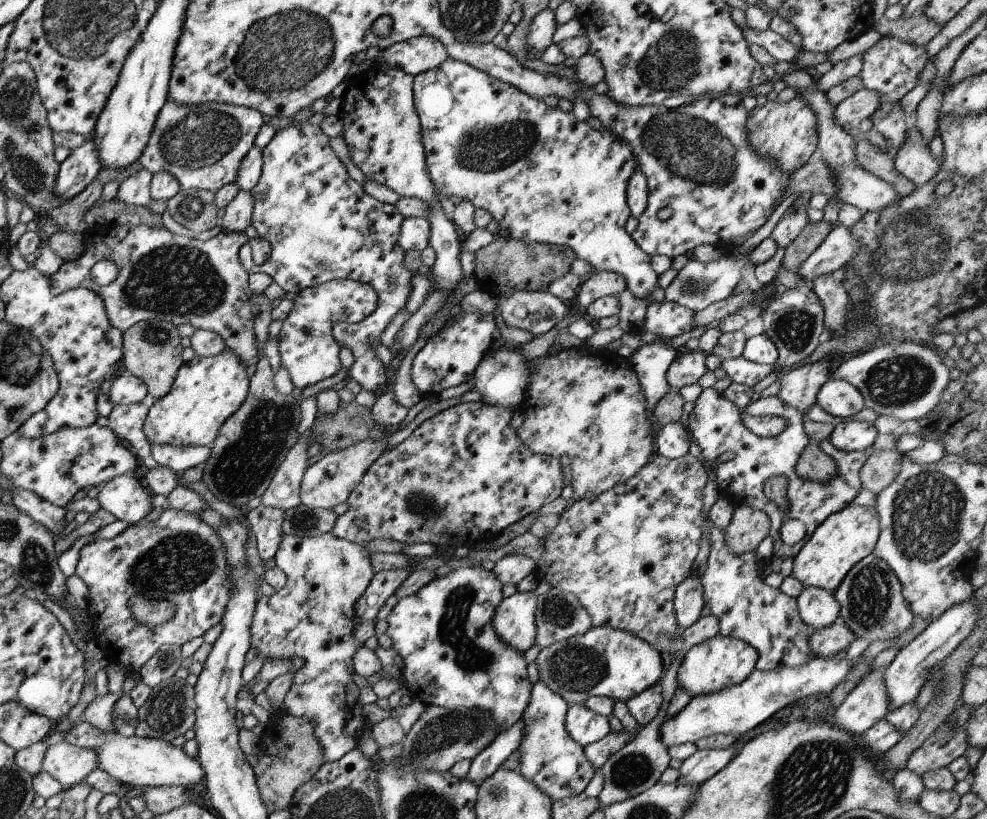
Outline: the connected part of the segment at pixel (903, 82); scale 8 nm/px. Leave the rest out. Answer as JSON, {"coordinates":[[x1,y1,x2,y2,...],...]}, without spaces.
{"coordinates":[[892,35,882,36,861,55,863,63,857,74,855,85,875,90,879,96,879,103,898,102,915,86,919,72,923,70,928,60,924,44,907,43,897,40]]}

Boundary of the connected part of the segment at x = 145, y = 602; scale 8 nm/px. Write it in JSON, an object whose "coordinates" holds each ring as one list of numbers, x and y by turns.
{"coordinates":[[142,595,131,596,127,602,133,620,137,620,139,624,153,628,153,626,161,626,165,622,169,622,175,614,175,608,167,602,167,600,150,600,143,598]]}

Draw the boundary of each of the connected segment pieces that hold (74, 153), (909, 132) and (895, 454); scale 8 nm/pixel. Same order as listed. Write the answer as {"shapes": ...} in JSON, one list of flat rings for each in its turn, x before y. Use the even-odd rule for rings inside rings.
{"shapes":[[[88,136,79,148,71,149,69,156,58,164,53,182,55,196,64,201,73,198,99,174,100,169,97,148]],[[907,128,903,143,895,154,894,169,903,178,911,180,916,187,921,187,927,180,931,180,931,176,935,176,939,166,940,164,932,158,917,128]],[[894,448,875,449,859,469,860,488,878,493,889,486,899,470,902,455]]]}

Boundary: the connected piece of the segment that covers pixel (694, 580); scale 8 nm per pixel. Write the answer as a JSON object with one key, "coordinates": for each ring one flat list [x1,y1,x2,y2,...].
{"coordinates":[[695,576,685,578,675,587,673,596,676,623,683,628,691,626,699,618,704,604,700,579]]}

